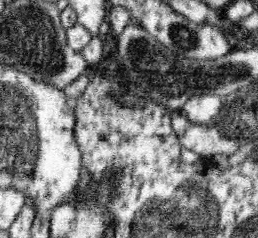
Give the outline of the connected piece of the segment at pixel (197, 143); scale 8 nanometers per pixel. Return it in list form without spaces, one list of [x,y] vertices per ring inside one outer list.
[[[182,113],[173,115],[173,129],[180,140],[181,148],[198,153],[204,160],[215,155],[232,155],[240,147],[236,139],[220,137],[220,133],[212,125],[192,123]]]

